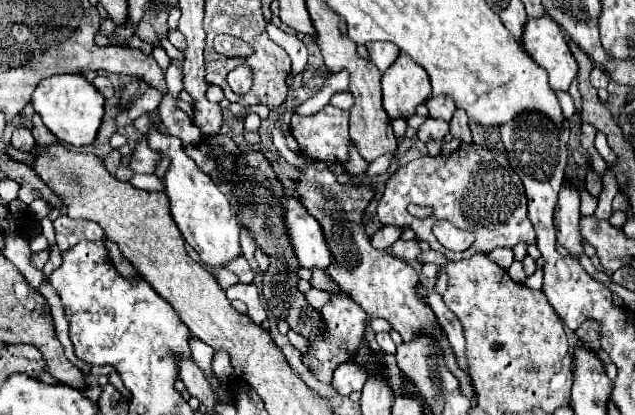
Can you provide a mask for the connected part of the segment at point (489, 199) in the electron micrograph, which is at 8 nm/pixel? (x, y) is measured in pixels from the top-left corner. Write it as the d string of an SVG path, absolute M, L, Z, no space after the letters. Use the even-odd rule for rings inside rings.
M473 143L461 145L447 161L443 157L425 155L399 167L387 181L385 193L377 207L377 217L383 225L407 227L409 223L409 227L417 233L417 239L427 241L431 249L437 249L443 255L447 249L431 231L433 223L439 219L445 219L459 229L473 231L475 241L467 251L461 251L463 257L491 253L495 247L515 247L519 241L535 243L535 231L527 217L527 199L519 175L501 151L491 151ZM409 203L429 205L435 209L435 215L419 221L409 215Z

